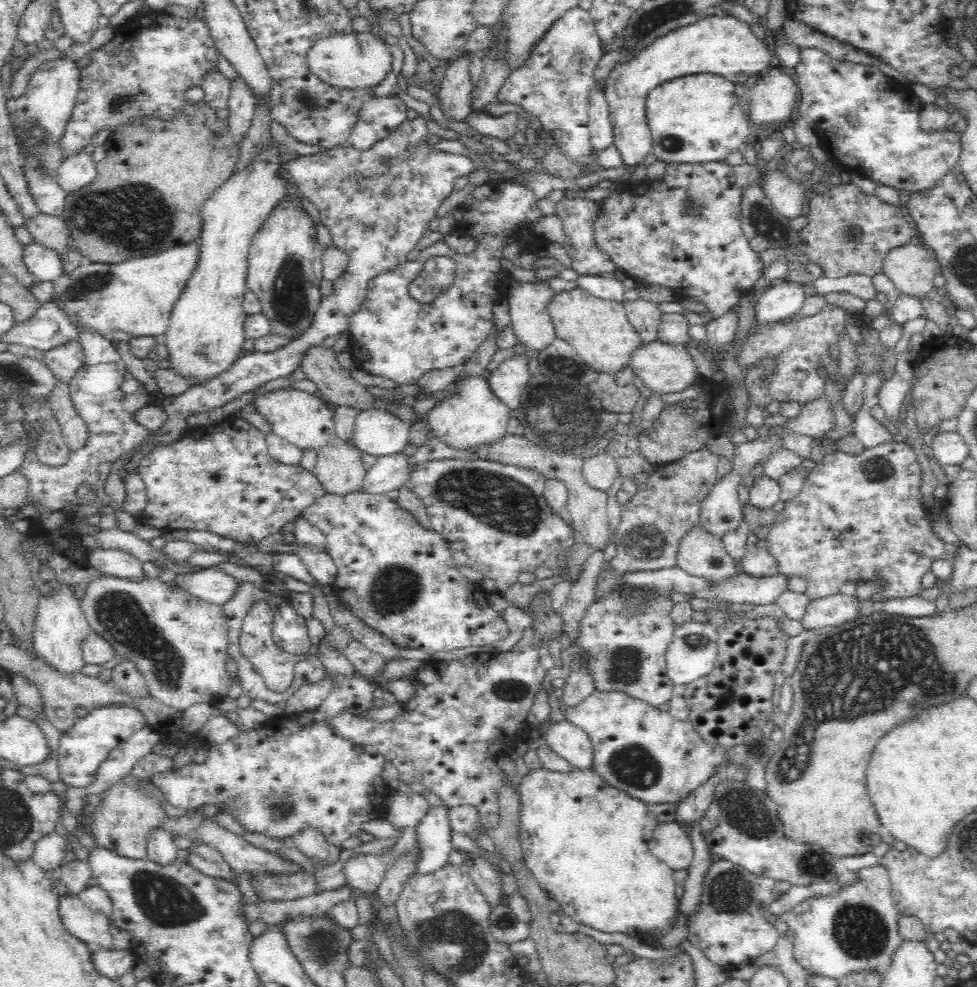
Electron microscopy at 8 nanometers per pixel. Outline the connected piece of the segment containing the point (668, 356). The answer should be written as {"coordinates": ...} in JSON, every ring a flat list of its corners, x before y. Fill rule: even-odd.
{"coordinates":[[660,339,647,345,642,344,631,356,629,367,654,394,682,392,701,378,696,372,696,364,692,356,686,351,686,345,666,344]]}

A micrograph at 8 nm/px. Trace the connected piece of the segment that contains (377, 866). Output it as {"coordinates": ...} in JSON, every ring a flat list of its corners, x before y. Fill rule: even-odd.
{"coordinates":[[358,853,343,865,346,884,352,889,374,894,384,880,385,866,385,861,378,855]]}

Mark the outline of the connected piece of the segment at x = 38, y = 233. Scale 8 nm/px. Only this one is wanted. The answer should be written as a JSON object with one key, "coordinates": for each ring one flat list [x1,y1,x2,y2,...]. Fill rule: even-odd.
{"coordinates":[[36,212,36,216,27,219,24,227,33,236,34,243,62,254,65,237,68,236,67,226,62,216]]}

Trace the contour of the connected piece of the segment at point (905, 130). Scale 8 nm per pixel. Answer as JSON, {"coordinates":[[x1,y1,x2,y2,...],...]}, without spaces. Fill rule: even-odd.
{"coordinates":[[814,48,802,49,801,58,800,64,795,68,796,75,798,75,797,86,800,90,800,96,802,96,802,98,800,98,798,112,800,112,800,116,808,122,810,128,812,128,818,137,819,147,828,154,830,160,839,165,839,171,845,170,850,174,870,178,870,180,873,180,877,185,890,185,892,188,896,188,896,190,907,190,908,192,912,192,926,189,932,184,937,184,945,173,948,173,950,169,956,168,956,162,961,153,961,134,955,132,953,128,944,128,940,132,932,132,932,134,921,132,920,125,918,124,918,116,923,106,923,101,913,93,910,86,898,86,896,80,888,78,886,74,880,72,879,68,876,66,863,66,862,64,851,64,850,62,837,62,836,60,830,59,826,53]]}

